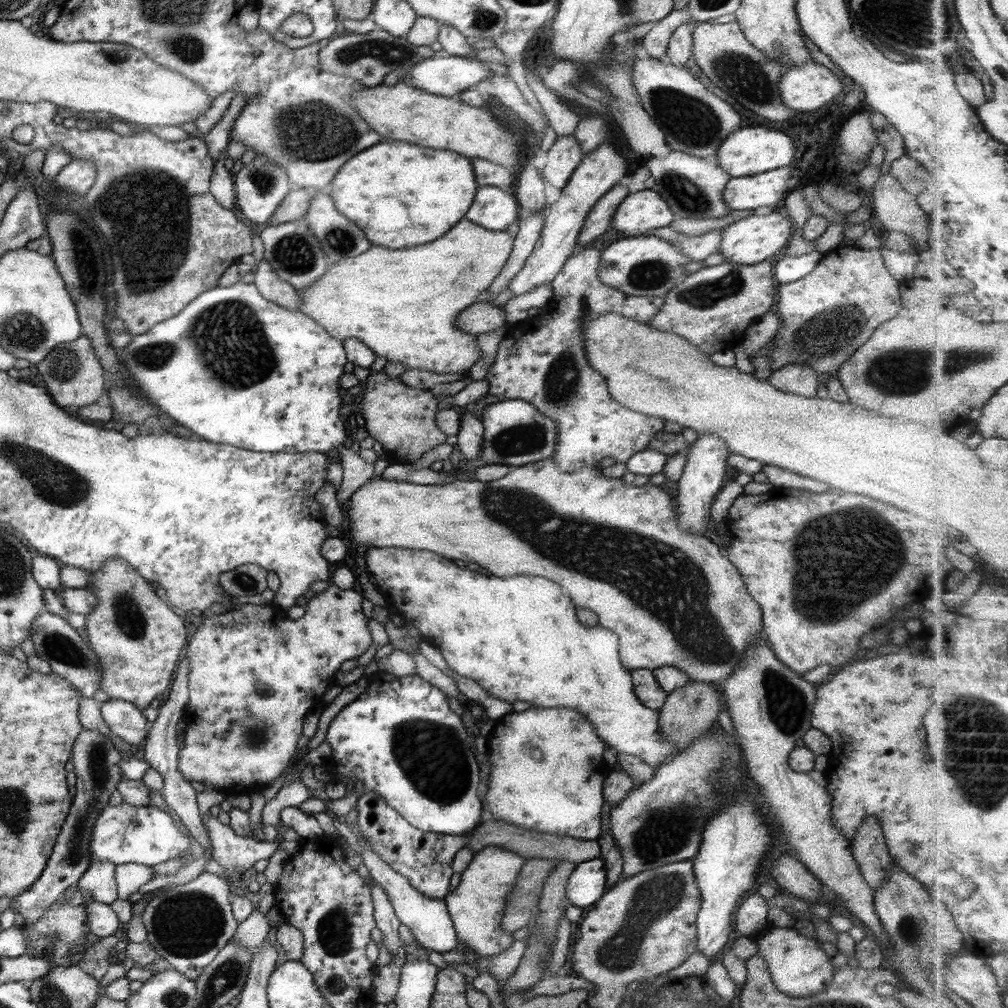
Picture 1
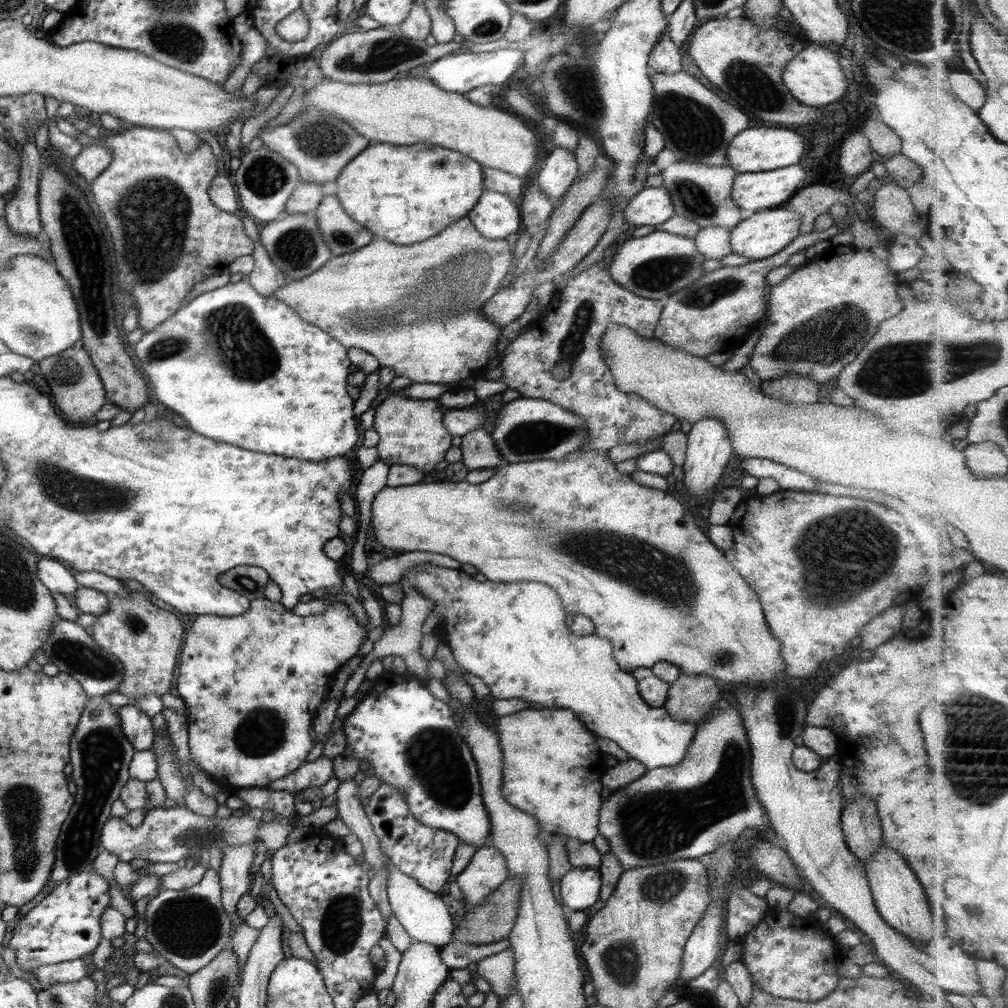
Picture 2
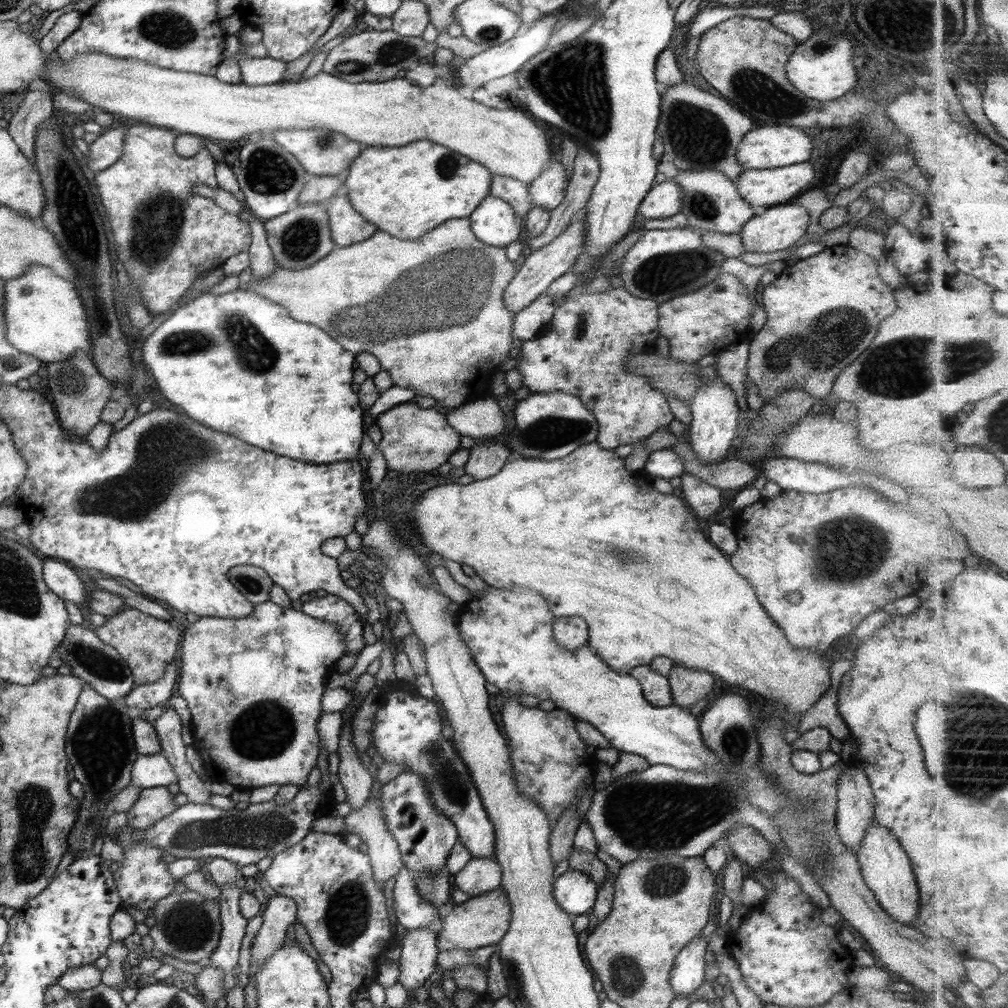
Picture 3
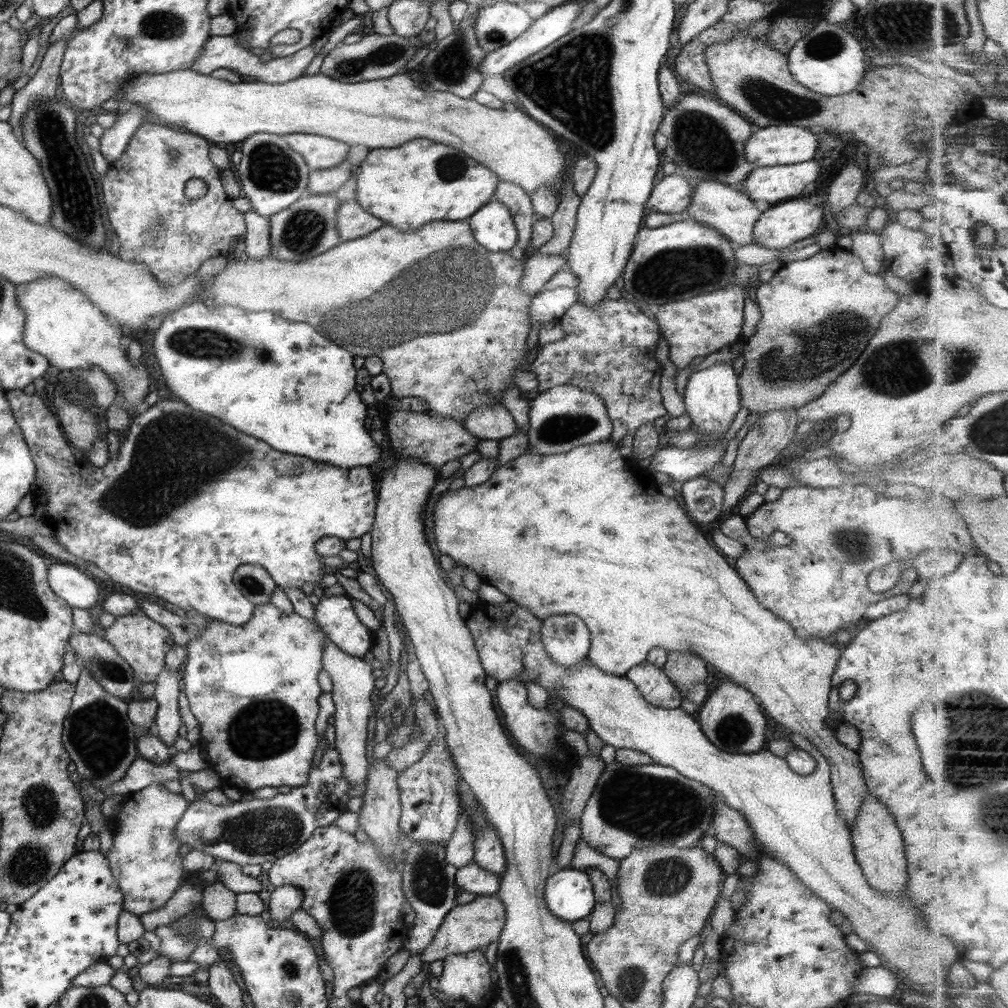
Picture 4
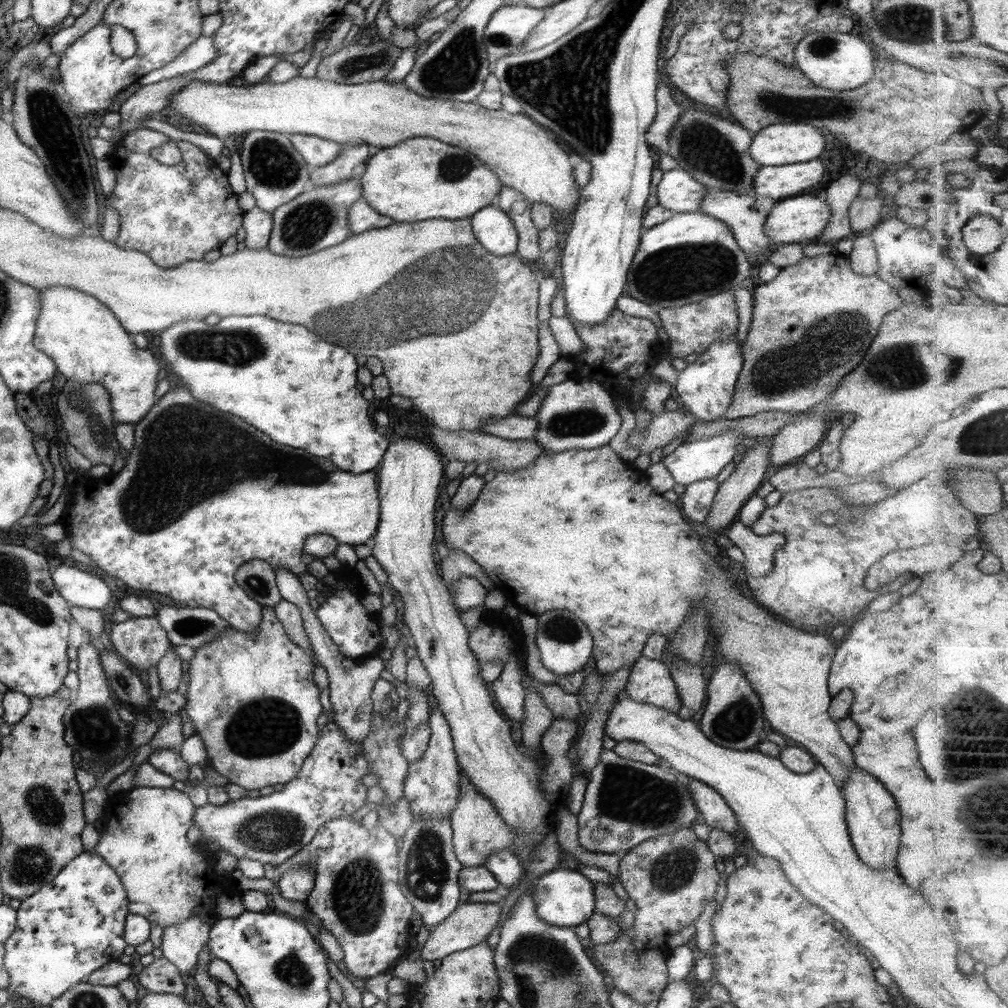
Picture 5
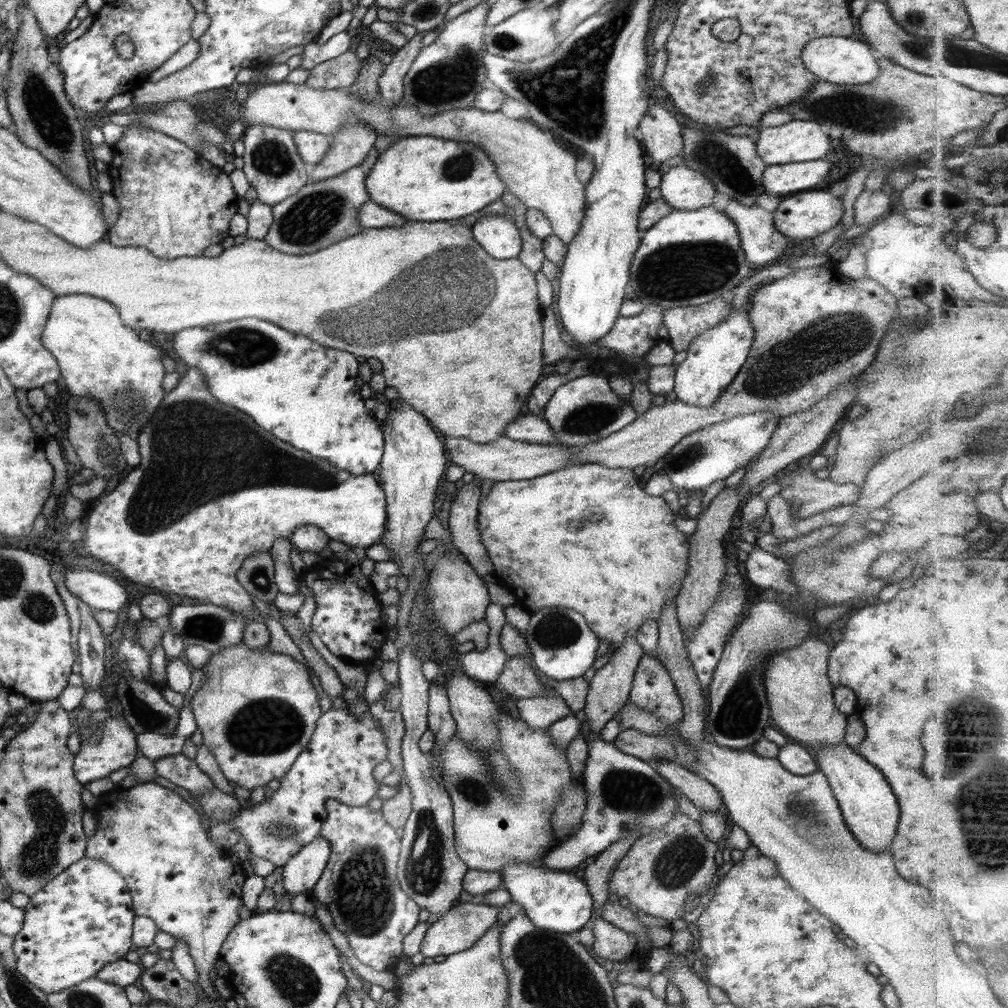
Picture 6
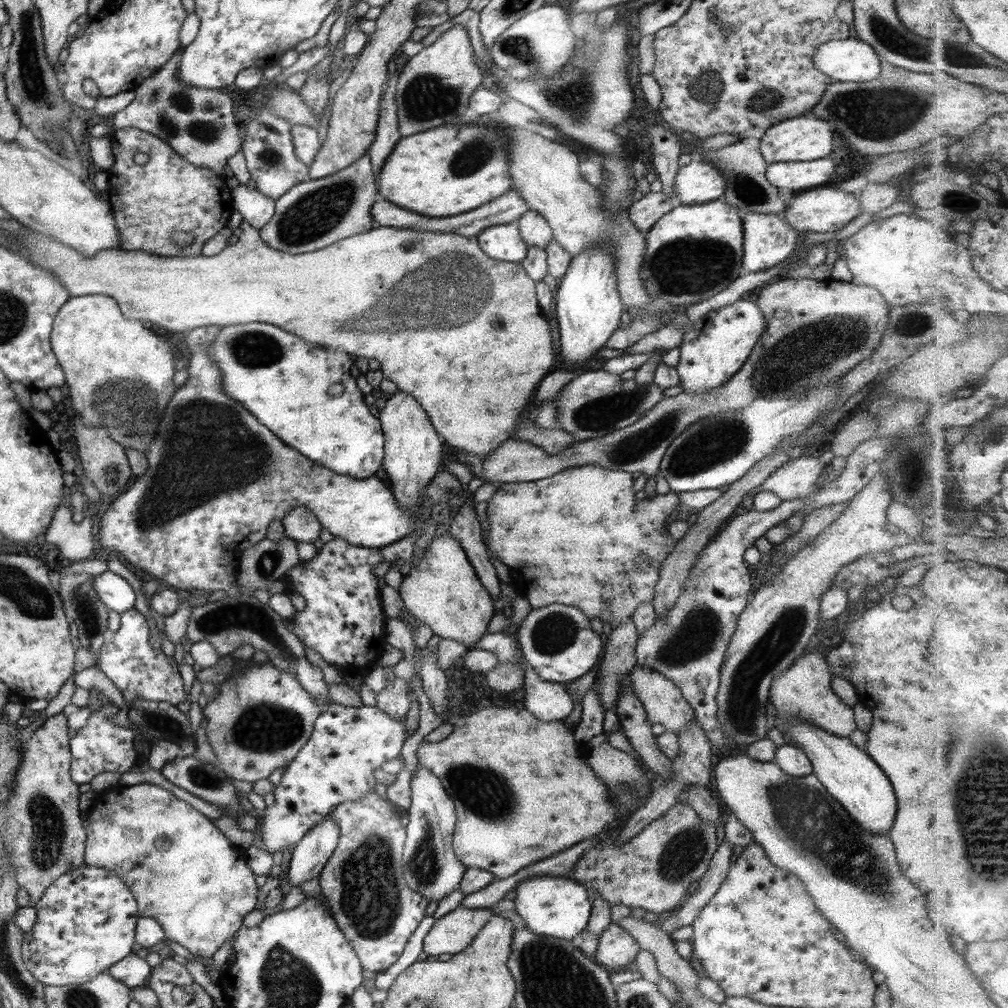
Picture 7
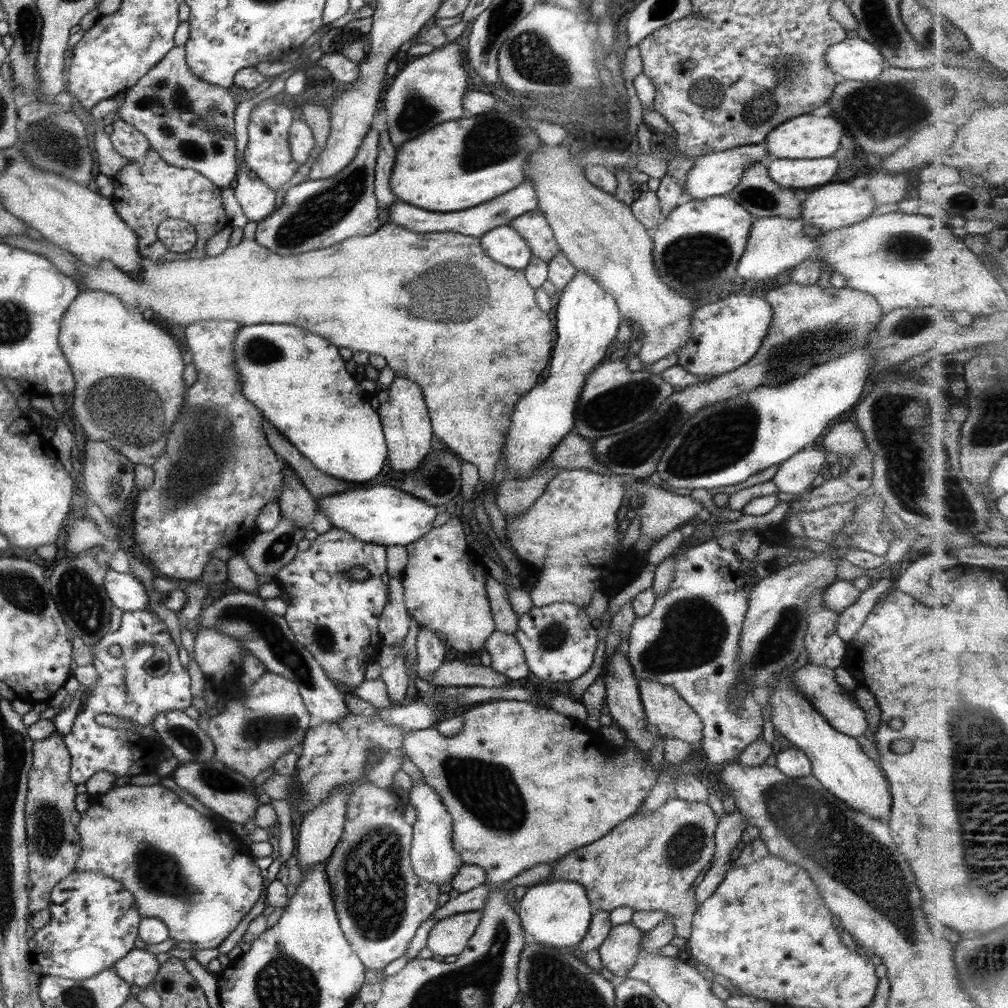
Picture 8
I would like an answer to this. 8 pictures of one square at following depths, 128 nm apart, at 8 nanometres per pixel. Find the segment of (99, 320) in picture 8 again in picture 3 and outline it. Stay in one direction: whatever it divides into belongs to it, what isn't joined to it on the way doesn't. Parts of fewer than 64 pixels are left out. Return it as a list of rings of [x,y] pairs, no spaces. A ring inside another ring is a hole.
[[[39,264],[30,265],[21,276],[5,281],[6,338],[18,352],[46,363],[73,359],[77,350],[91,354],[85,310],[73,283]]]

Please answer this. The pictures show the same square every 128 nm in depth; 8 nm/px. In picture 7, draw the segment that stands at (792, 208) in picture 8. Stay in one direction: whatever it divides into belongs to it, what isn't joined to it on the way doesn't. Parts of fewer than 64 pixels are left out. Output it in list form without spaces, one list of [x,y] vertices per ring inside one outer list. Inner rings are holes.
[[[738,141],[730,146],[724,147],[721,151],[717,149],[709,149],[703,151],[699,149],[692,154],[693,159],[699,161],[707,161],[715,166],[715,170],[721,173],[723,177],[725,202],[733,204],[739,214],[745,213],[760,213],[772,214],[785,211],[785,202],[779,200],[779,194],[774,186],[771,186],[765,178],[766,166],[763,157],[755,148],[749,148]],[[741,180],[743,180],[743,188],[741,188]]]

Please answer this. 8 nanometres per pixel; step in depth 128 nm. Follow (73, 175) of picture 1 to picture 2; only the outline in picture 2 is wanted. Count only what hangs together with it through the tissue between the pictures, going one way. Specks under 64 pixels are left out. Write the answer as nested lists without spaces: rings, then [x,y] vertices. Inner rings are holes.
[[[102,144],[82,148],[71,160],[75,172],[87,182],[97,178],[97,175],[107,168],[109,162],[111,162],[111,150]]]

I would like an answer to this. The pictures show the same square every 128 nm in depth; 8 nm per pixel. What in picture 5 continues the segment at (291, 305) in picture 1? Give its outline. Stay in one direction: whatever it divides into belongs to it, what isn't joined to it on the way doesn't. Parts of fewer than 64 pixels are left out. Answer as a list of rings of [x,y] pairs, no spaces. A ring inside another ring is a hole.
[[[259,208],[242,214],[242,228],[245,232],[243,242],[247,249],[267,248],[270,230],[272,227],[272,214],[268,214]]]

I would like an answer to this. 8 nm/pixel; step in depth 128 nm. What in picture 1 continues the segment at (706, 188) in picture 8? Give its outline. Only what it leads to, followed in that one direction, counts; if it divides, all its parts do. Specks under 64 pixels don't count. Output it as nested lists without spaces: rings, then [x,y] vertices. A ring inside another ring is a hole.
[[[652,189],[629,193],[613,214],[611,226],[620,237],[646,235],[647,230],[669,226],[673,214],[667,203]]]

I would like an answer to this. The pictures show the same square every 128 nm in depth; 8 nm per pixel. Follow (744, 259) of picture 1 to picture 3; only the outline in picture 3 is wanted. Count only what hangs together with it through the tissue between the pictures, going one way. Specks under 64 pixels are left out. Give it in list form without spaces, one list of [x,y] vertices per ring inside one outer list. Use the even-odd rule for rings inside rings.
[[[790,201],[767,208],[761,216],[753,216],[738,235],[744,251],[775,252],[791,247],[802,238],[809,222],[805,207]]]

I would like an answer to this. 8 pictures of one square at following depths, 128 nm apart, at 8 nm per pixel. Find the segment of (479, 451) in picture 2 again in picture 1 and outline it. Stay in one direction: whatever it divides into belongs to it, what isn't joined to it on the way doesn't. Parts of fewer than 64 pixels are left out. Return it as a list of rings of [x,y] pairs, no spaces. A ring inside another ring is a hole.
[[[459,410],[459,432],[455,434],[457,448],[467,460],[479,457],[481,442],[483,442],[483,425],[469,412]]]

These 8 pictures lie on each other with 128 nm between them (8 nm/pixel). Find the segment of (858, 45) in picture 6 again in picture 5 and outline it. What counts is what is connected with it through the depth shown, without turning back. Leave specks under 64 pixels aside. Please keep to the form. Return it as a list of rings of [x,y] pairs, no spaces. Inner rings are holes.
[[[819,30],[799,39],[793,49],[793,60],[797,70],[814,86],[824,90],[851,90],[872,80],[876,58],[867,44],[853,35]]]

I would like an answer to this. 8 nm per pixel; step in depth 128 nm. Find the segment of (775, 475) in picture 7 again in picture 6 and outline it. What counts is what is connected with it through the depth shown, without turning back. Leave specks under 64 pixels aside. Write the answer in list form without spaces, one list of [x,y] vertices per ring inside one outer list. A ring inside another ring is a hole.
[[[799,469],[787,485],[779,489],[783,500],[799,500],[801,505],[795,511],[796,520],[804,520],[818,512],[824,512],[836,506],[852,505],[859,499],[859,487],[848,483],[846,487],[837,487],[828,478],[818,479],[811,469]]]

